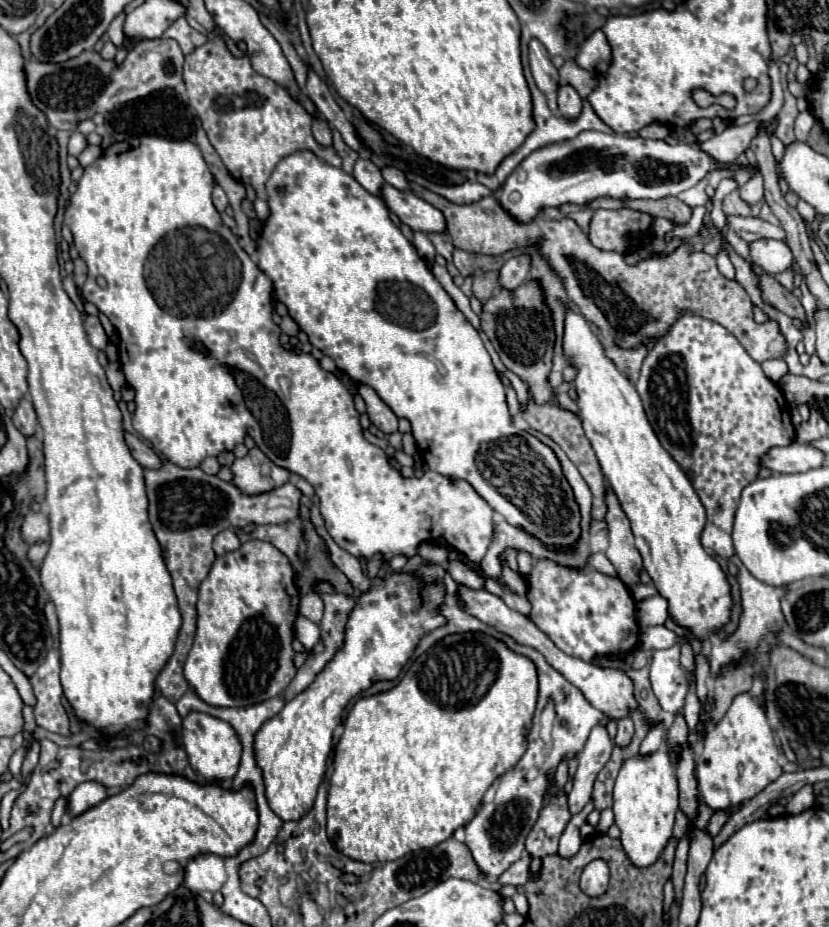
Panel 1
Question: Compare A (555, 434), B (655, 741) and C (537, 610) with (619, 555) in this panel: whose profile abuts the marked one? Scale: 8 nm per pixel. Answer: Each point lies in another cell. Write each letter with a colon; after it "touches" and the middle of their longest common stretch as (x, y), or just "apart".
A: touches (603, 502)
B: apart
C: touches (621, 579)

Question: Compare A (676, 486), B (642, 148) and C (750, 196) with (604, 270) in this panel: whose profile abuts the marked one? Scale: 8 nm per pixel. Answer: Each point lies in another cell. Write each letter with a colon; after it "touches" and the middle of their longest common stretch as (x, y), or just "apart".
A: touches (586, 320)
B: touches (512, 217)
C: apart

